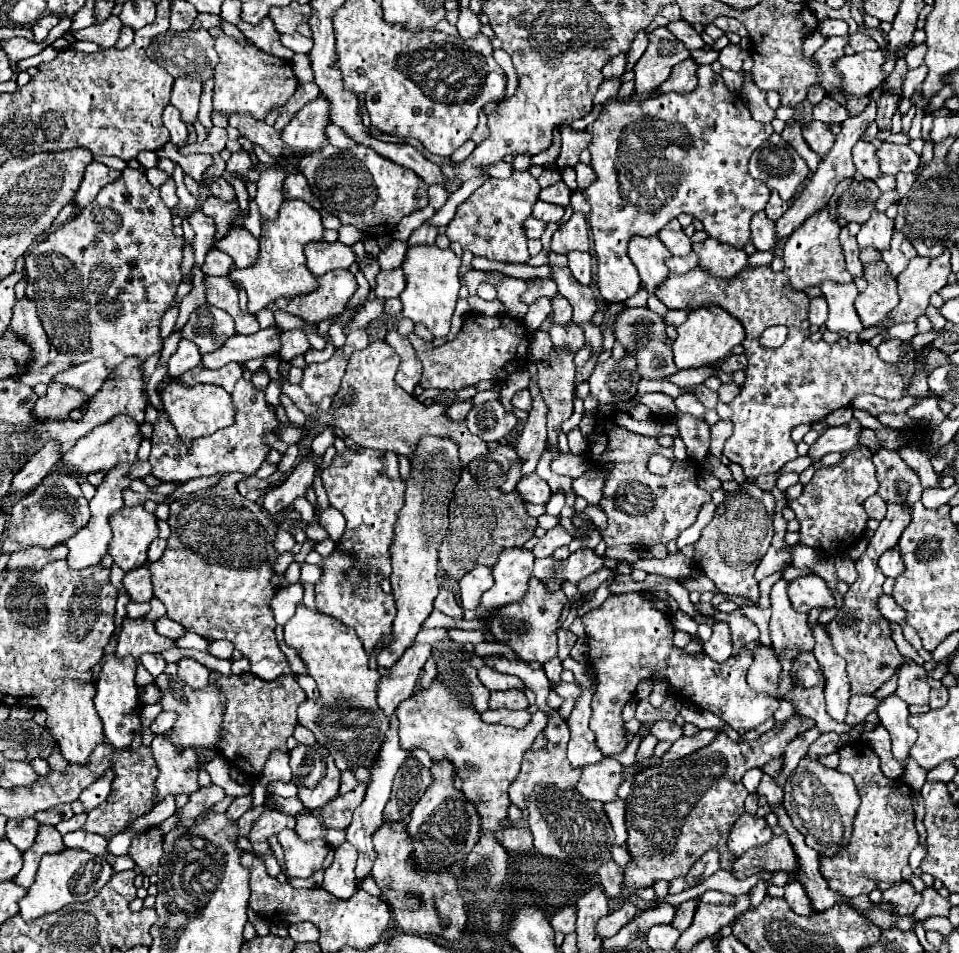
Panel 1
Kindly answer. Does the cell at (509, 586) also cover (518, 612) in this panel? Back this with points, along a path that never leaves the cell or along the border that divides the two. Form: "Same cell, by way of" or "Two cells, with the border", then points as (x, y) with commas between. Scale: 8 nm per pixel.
Two cells, with the border (486, 623), (491, 622), (491, 619), (496, 616), (496, 612), (499, 609), (522, 601), (529, 590), (529, 583), (532, 577)

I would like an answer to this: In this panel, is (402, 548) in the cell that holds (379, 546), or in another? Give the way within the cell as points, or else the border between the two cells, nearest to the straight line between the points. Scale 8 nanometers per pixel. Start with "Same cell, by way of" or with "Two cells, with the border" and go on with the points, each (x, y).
Two cells, with the border (389, 578), (392, 573), (390, 548), (396, 533), (399, 511), (401, 511), (402, 506), (405, 506), (405, 482)

